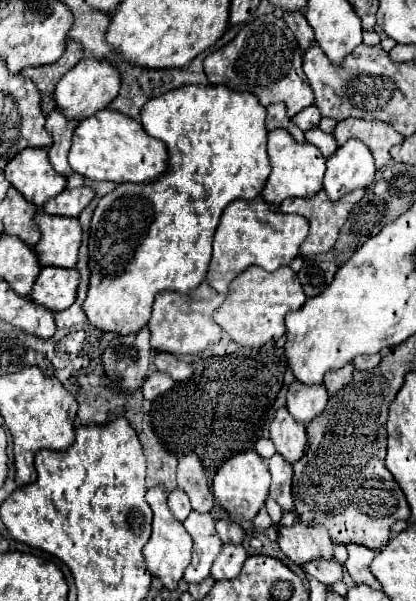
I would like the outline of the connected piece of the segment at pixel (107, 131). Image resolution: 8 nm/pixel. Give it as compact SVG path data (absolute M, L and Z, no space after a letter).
M102 109L84 119L74 131L68 153L68 163L76 173L92 181L114 181L116 185L154 181L168 169L166 161L168 153L162 141L148 137L140 123L112 109Z

